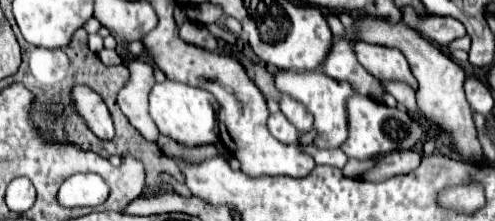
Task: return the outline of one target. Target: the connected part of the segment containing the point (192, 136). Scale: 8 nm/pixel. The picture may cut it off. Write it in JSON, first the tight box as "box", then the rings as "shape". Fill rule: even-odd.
{"box":[149,81,219,145],"shape":[[[163,81],[155,83],[149,93],[149,115],[155,121],[159,133],[187,145],[203,145],[215,143],[219,139],[215,109],[211,105],[211,93],[199,87],[189,87],[177,81]]]}

